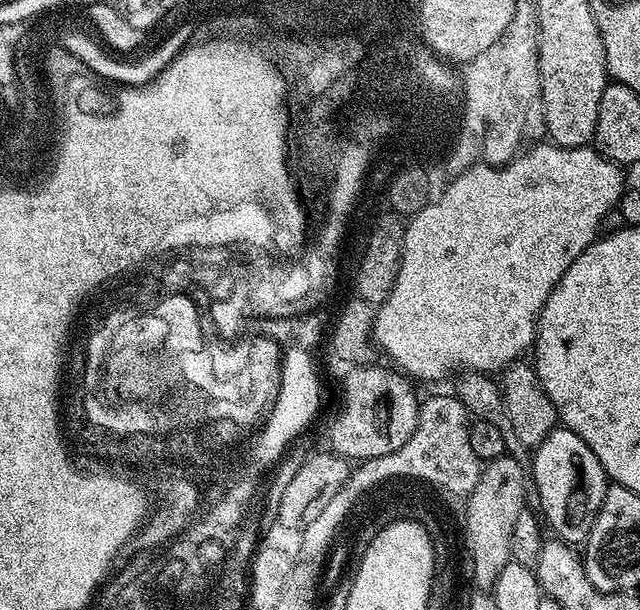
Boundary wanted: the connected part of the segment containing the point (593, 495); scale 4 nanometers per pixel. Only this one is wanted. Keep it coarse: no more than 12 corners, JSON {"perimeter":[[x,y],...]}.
{"perimeter":[[571,430],[534,447],[542,517],[568,544],[591,533],[609,485]]}

